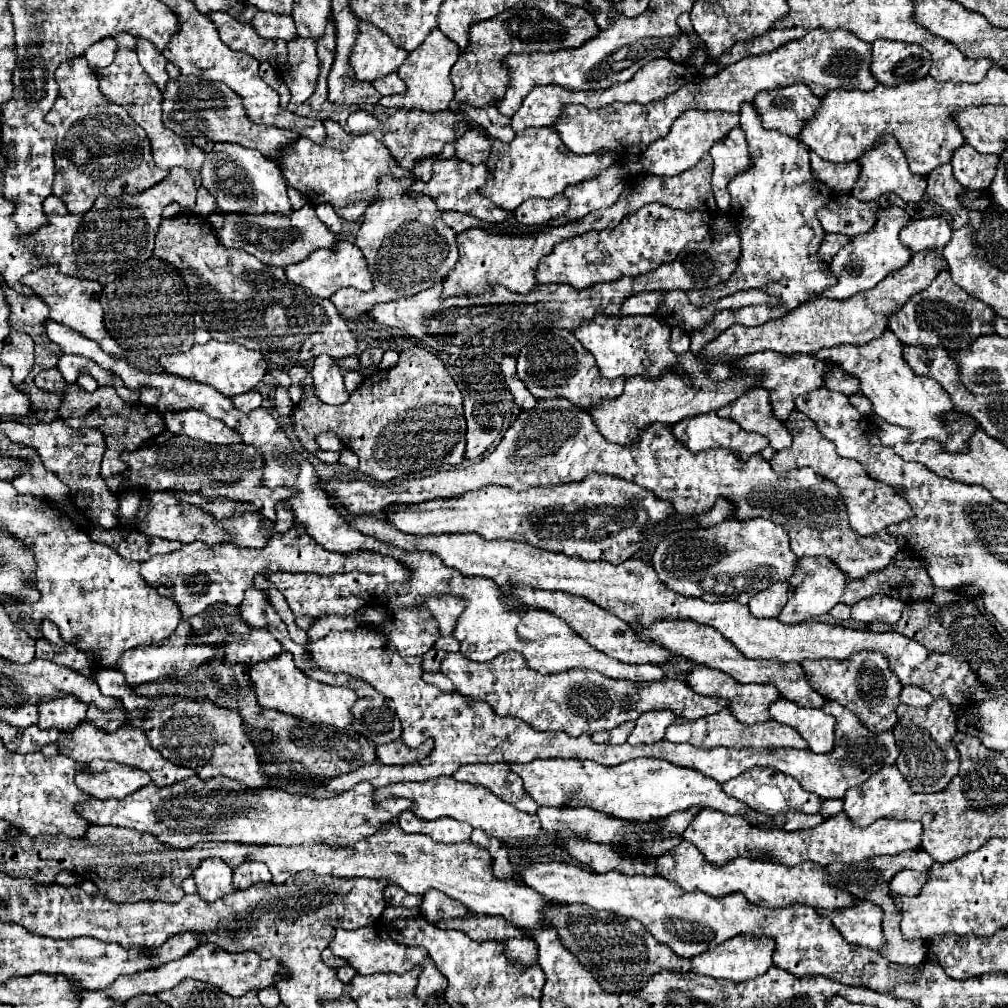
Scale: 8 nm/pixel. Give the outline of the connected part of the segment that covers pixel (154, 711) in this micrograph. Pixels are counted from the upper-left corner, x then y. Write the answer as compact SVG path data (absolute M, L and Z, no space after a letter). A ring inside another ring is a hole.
M99 669L95 681L103 695L121 699L123 707L133 713L133 725L147 733L151 745L163 757L171 759L177 765L193 769L197 777L209 779L225 775L249 787L265 787L271 781L271 777L261 771L257 749L243 731L239 709L225 709L215 701L211 703L209 699L189 699L181 695L137 695L119 669ZM141 711L147 713L147 719L143 721L137 715Z

